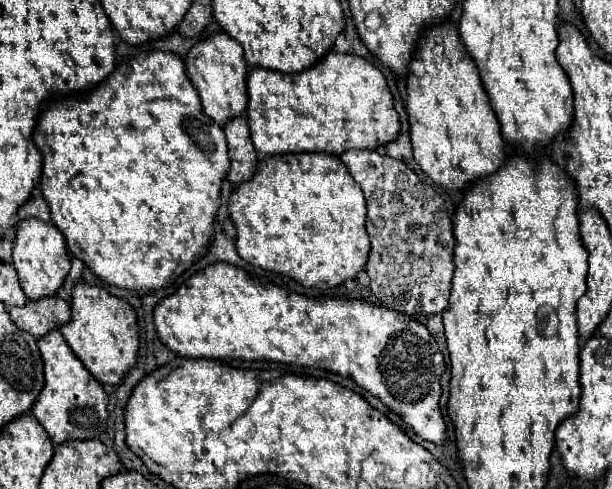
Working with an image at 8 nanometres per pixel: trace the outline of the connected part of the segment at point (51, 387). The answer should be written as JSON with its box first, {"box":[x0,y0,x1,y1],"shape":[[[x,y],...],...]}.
{"box":[31,329,107,445],"shape":[[[59,329],[49,331],[43,339],[37,341],[43,367],[45,367],[45,385],[37,395],[31,413],[45,427],[55,445],[69,439],[97,439],[105,433],[107,423],[107,393],[103,385],[83,367],[77,355],[67,347]]]}

